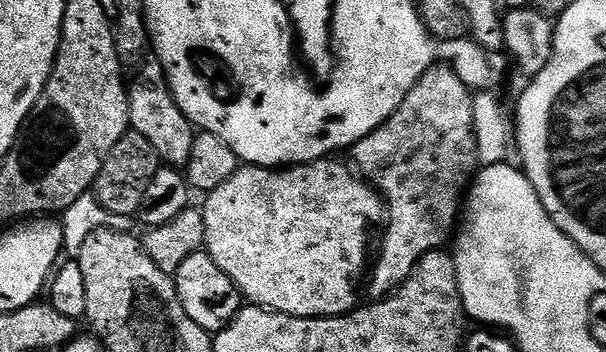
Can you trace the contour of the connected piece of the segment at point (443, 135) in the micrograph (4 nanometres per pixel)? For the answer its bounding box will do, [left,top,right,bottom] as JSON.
[349,66,480,297]

